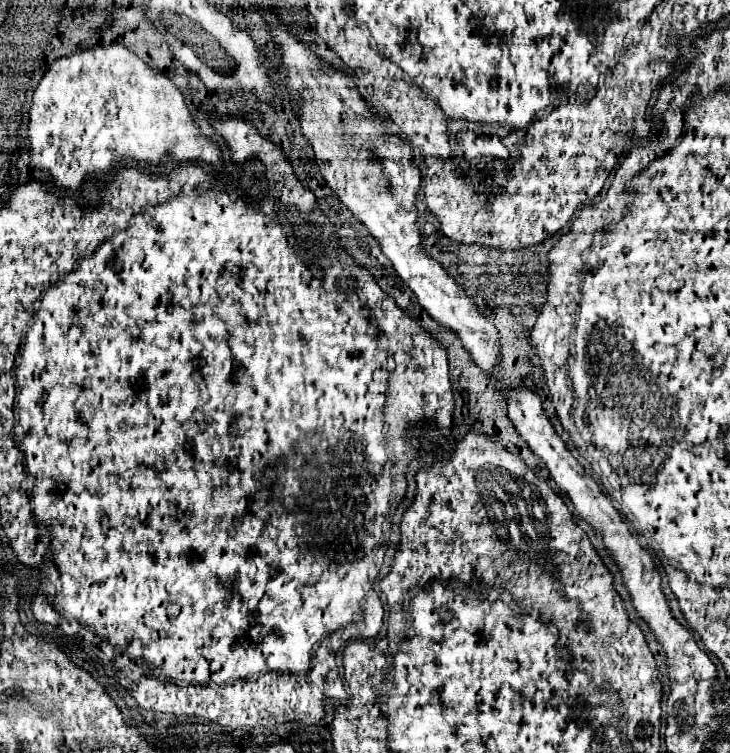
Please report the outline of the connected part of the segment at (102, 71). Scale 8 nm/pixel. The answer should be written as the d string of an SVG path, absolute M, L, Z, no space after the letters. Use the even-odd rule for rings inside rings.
M120 44L100 46L96 50L74 52L56 58L44 72L38 88L34 90L28 122L28 142L32 168L46 170L52 176L56 188L80 192L84 182L94 174L108 174L112 170L112 160L134 158L144 162L158 162L164 156L172 156L180 162L202 160L216 170L226 170L222 162L222 150L216 142L200 132L200 126L192 120L184 94L168 78L166 72L152 70L134 52Z

